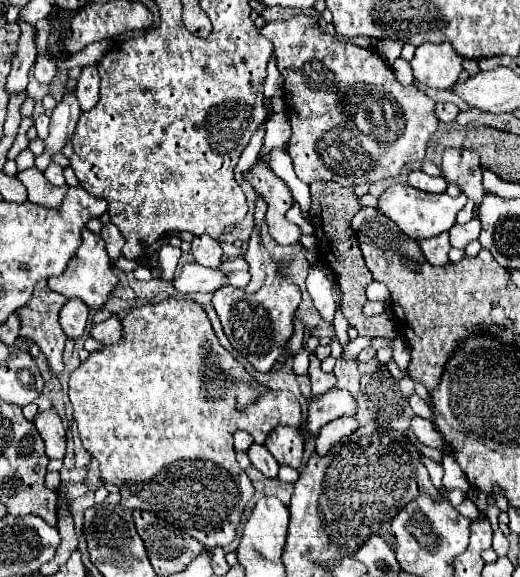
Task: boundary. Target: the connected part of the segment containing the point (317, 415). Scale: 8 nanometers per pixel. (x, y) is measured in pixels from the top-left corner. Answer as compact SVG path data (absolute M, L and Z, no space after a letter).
M328 390L326 394L310 400L308 408L308 422L300 428L302 436L318 436L318 430L340 418L340 416L352 416L356 414L356 400L346 390Z

